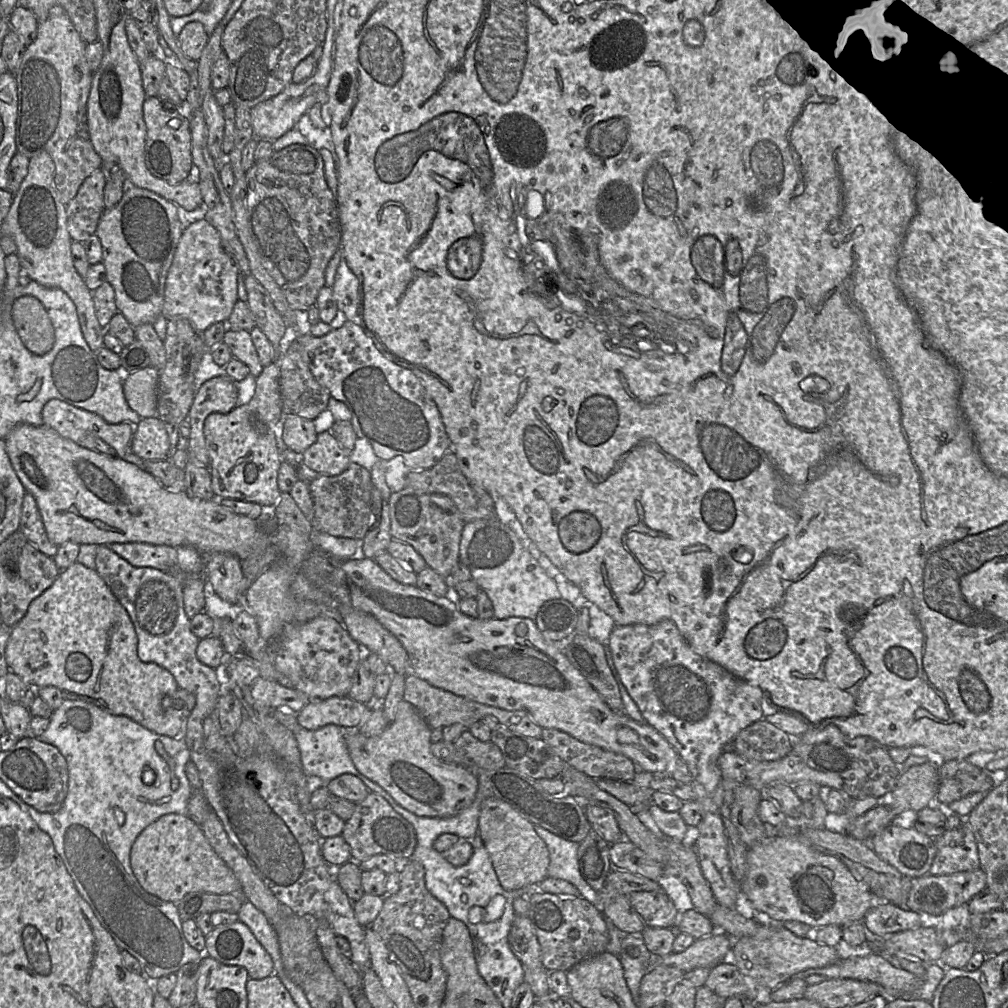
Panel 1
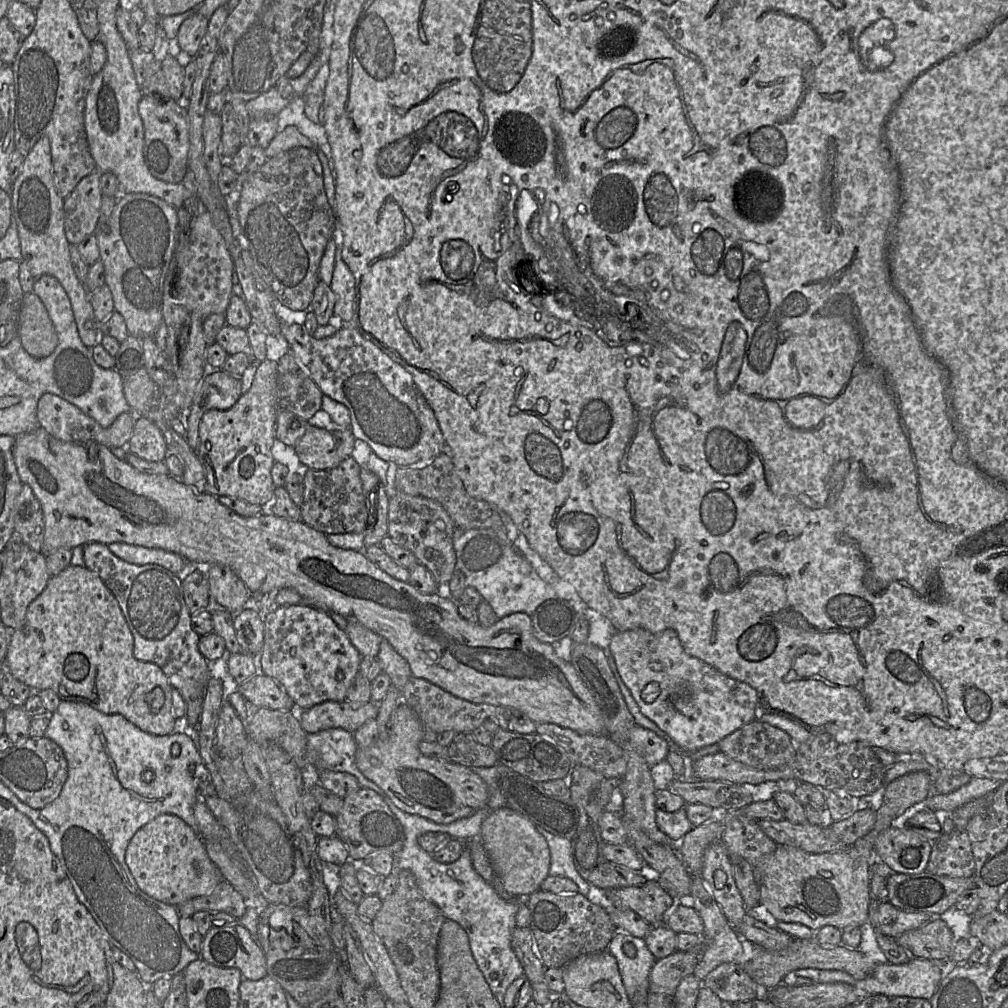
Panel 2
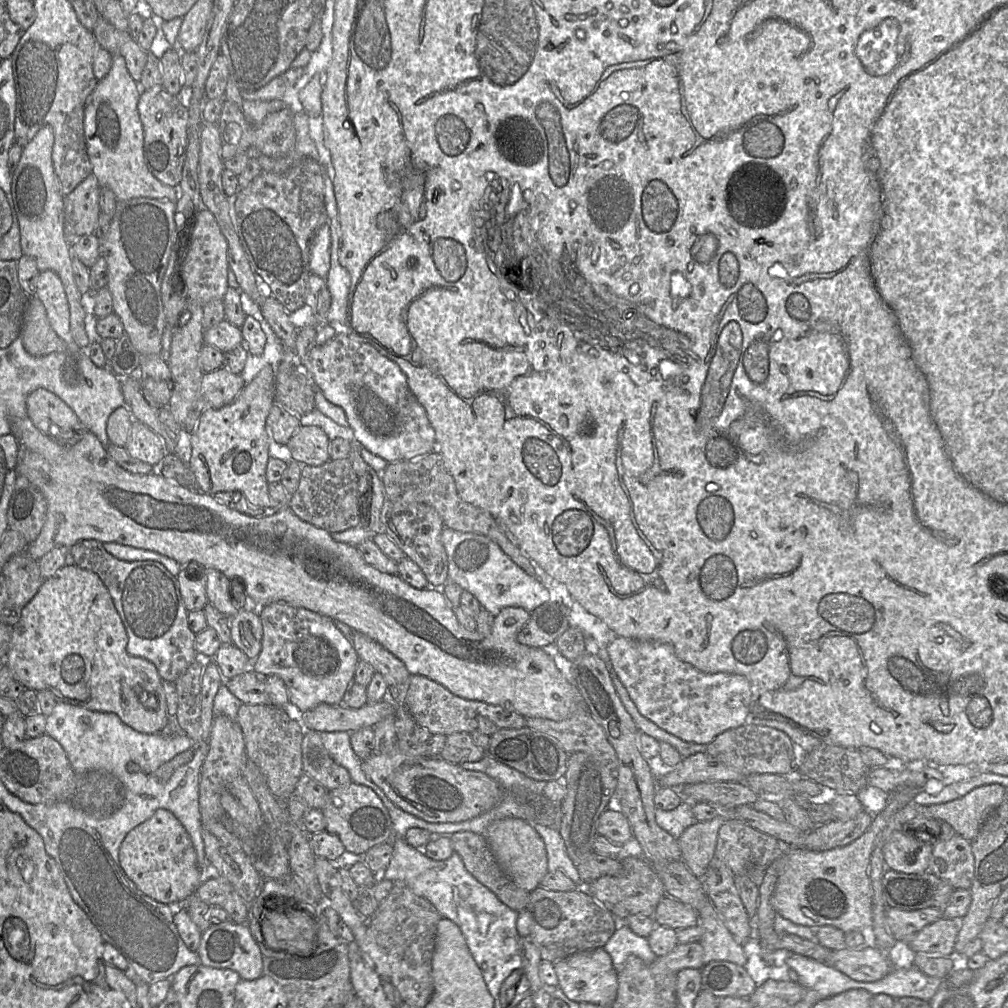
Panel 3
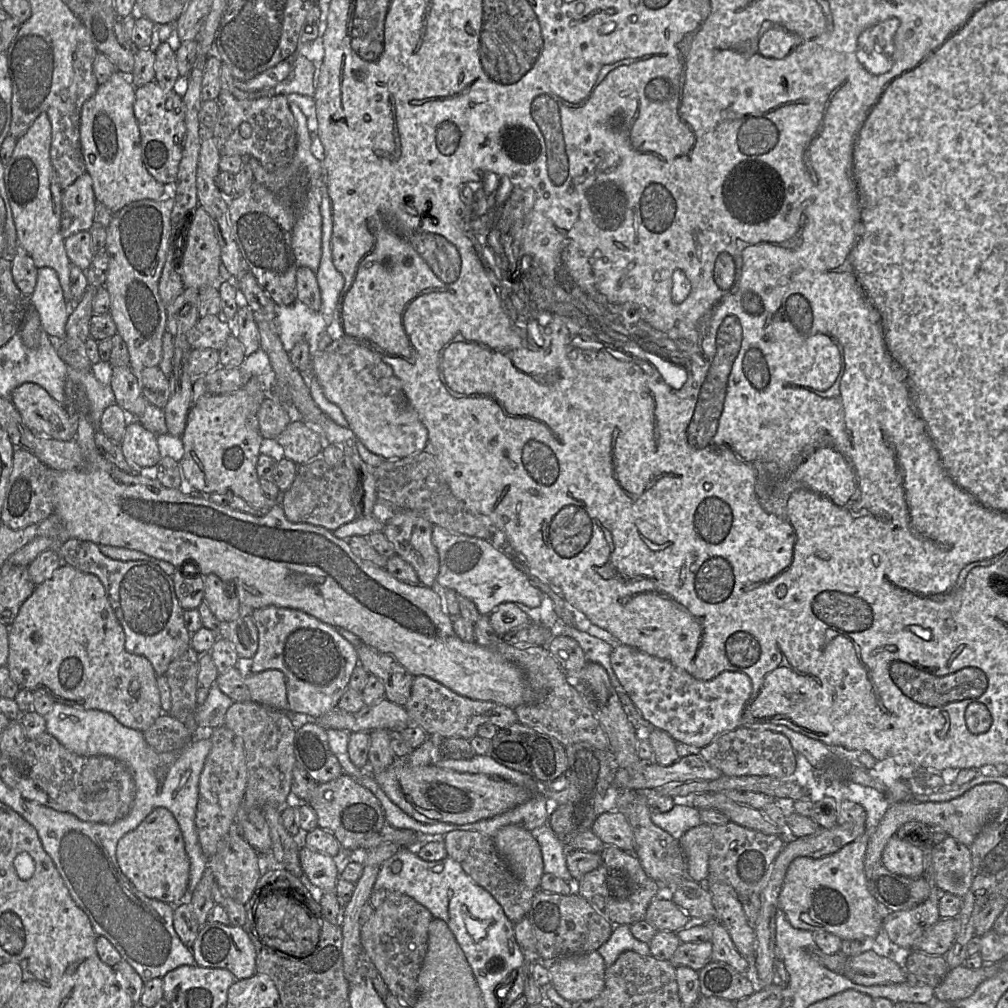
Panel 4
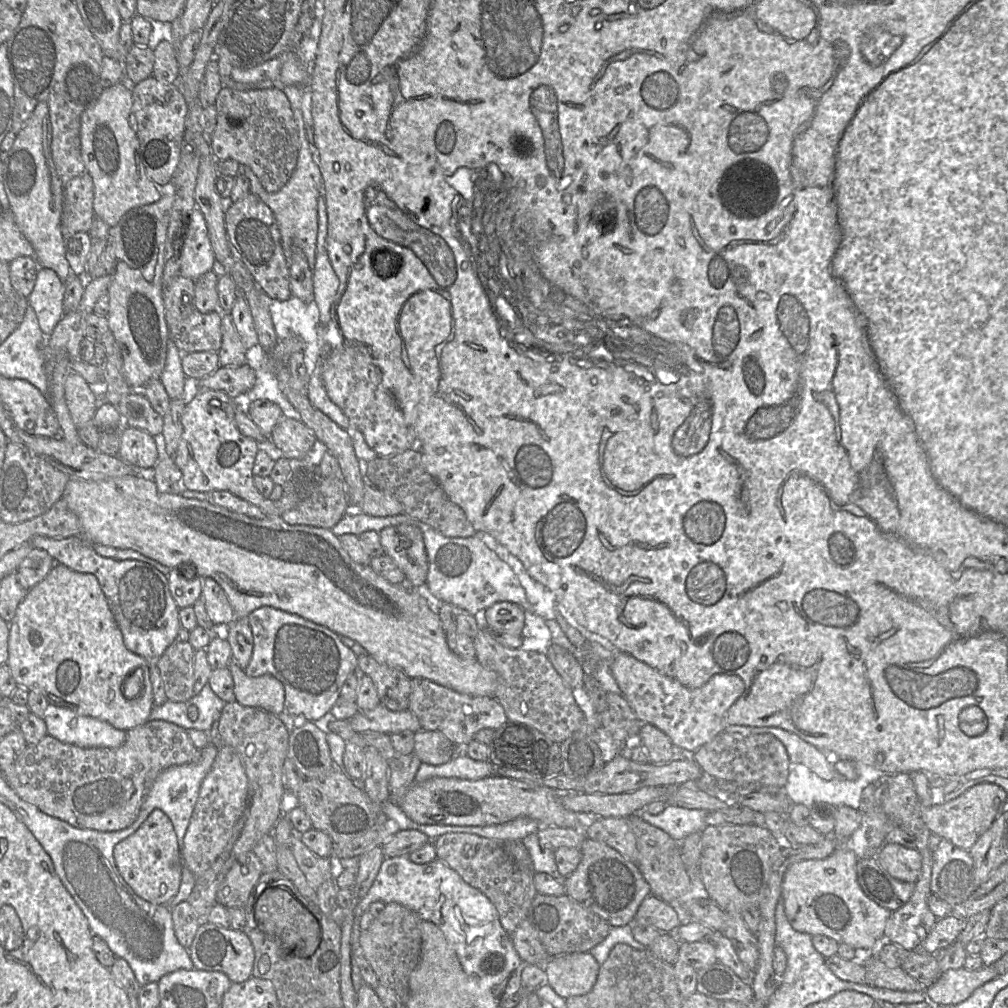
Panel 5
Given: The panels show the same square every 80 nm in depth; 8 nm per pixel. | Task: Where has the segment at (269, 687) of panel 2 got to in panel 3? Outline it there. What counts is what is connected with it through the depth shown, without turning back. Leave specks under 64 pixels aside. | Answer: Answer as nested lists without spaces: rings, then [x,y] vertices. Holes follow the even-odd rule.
[[[254,671],[242,672],[231,679],[226,680],[224,685],[243,704],[270,705],[263,677],[258,676]]]

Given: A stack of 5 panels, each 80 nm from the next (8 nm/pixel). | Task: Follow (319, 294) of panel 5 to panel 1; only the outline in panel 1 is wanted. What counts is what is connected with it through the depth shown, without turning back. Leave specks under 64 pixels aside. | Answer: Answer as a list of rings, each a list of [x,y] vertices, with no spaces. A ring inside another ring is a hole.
[[[342,257],[331,289],[337,302],[338,310],[345,314],[347,320],[351,320],[357,315],[358,287],[359,281],[357,277]]]

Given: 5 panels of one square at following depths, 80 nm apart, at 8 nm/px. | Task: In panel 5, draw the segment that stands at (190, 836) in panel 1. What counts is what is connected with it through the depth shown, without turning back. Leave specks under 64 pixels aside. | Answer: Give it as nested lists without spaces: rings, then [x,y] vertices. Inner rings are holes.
[[[154,809],[133,834],[118,842],[113,855],[120,875],[142,899],[166,905],[178,893],[183,861],[173,824],[162,810]]]

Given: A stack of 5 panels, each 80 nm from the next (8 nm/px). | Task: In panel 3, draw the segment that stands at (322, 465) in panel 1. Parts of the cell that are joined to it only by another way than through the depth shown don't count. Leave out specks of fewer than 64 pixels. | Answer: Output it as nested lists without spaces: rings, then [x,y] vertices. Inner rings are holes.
[[[301,425],[286,445],[300,464],[320,466],[330,460],[329,443],[330,439],[319,426]]]

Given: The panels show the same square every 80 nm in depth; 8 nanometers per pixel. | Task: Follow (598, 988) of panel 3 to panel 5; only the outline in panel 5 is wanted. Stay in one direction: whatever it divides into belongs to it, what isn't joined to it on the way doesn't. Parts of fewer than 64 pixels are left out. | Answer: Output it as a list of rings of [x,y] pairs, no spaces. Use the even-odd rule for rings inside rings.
[[[589,952],[551,957],[544,965],[548,985],[564,999],[589,993],[599,968],[600,964]]]

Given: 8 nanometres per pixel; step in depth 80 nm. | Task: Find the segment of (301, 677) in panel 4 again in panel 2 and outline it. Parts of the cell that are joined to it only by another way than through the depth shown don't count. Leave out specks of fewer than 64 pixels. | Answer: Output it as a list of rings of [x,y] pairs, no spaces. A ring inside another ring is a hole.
[[[310,605],[277,606],[263,619],[261,652],[252,655],[257,673],[277,681],[302,709],[324,701],[343,701],[362,656],[329,613]]]

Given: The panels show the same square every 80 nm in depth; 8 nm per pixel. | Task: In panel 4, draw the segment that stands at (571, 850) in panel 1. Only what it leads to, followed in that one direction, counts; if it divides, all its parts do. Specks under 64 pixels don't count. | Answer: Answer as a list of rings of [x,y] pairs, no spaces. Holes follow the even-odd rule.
[[[543,825],[531,831],[541,848],[544,874],[552,874],[566,882],[575,884],[566,862],[568,849],[559,840],[549,825]]]

